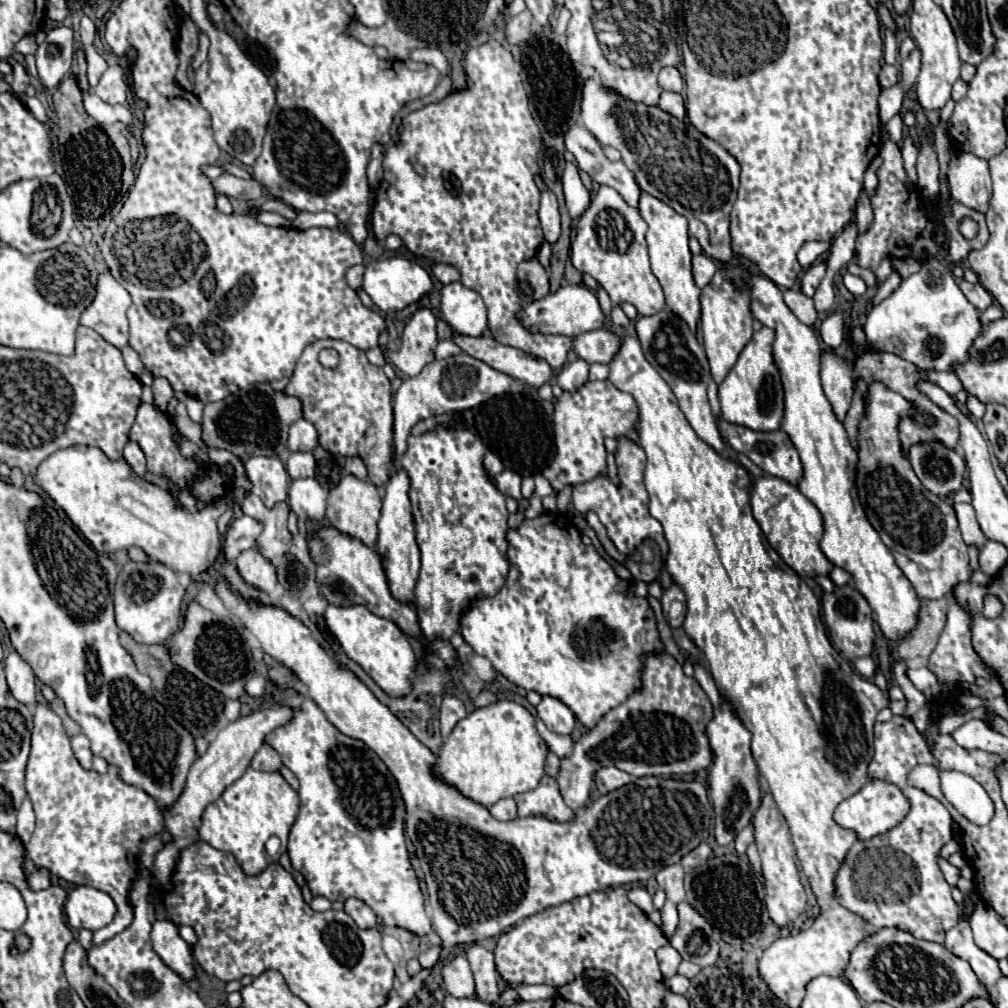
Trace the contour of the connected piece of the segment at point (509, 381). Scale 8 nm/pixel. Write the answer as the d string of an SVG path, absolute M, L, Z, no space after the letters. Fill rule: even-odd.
M465 353L425 365L419 375L409 377L401 383L401 387L397 389L395 399L393 399L395 461L399 461L403 451L407 449L409 431L419 419L427 419L431 415L441 415L441 413L449 413L449 411L465 411L465 409L477 407L479 403L483 403L495 395L507 393L513 383L515 383L515 379L511 375L495 371L487 363L473 359Z

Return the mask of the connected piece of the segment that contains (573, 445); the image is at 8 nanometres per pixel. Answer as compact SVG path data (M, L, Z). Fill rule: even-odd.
M609 379L603 381L587 381L583 387L579 387L577 391L563 391L561 397L557 397L553 401L553 427L555 427L555 459L541 471L541 475L551 483L553 491L559 493L565 485L579 485L585 481L591 481L599 475L607 473L607 451L603 445L605 437L625 437L631 441L639 441L639 433L637 433L637 425L639 425L639 407L637 401L633 399L633 395L619 391Z

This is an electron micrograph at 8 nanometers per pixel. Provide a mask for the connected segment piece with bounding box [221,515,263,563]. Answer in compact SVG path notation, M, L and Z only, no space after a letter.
M244 515L235 519L229 525L225 539L223 539L223 559L229 563L233 559L239 557L239 553L251 549L255 545L257 535L261 533L261 523L257 523L255 519L251 519L251 523L244 523Z

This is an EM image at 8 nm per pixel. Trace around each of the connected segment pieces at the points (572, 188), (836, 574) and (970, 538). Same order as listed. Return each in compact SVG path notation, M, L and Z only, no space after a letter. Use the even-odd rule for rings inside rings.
M565 163L565 169L560 177L565 201L567 201L567 210L573 221L583 215L583 211L589 207L589 197L591 193L583 187L579 179L579 171L573 163Z
M835 567L833 571L831 571L831 581L835 583L835 585L839 585L839 587L843 587L843 585L847 585L847 583L851 583L851 573L847 573L845 569L841 569L841 567Z
M953 503L953 509L965 543L981 547L987 541L987 537L983 535L983 531L979 531L979 523L975 519L975 509L971 507L971 503Z

